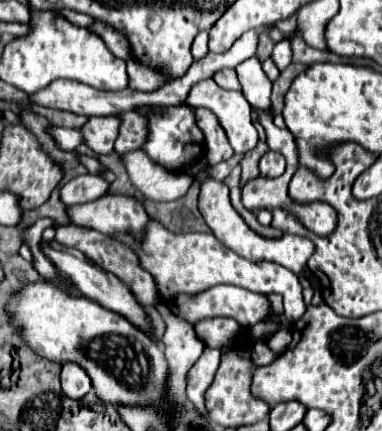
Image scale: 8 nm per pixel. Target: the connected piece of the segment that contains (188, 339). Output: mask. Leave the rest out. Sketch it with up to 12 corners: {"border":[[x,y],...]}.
{"border":[[155,303],[167,323],[163,345],[171,391],[183,403],[185,373],[205,343],[193,325]]}

